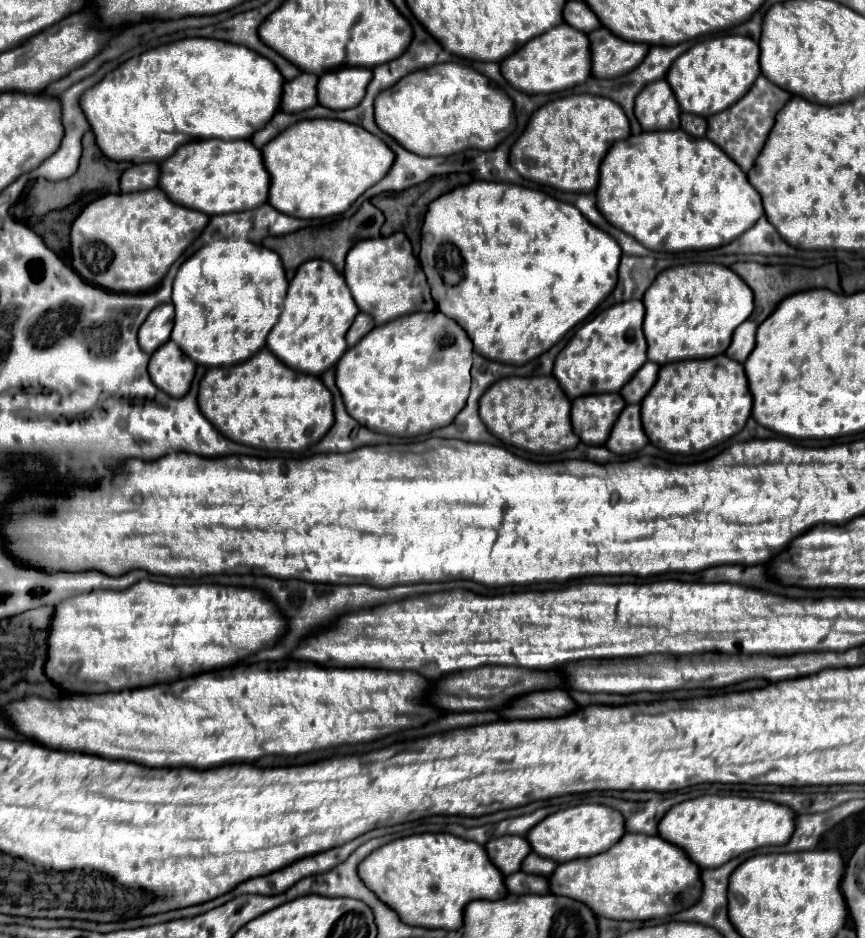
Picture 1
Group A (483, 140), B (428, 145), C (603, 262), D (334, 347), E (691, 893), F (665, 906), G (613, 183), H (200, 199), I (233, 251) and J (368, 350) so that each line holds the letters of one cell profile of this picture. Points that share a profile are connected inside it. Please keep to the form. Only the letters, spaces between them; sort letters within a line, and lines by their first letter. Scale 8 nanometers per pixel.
A B
C
D
E F
G
H
I
J

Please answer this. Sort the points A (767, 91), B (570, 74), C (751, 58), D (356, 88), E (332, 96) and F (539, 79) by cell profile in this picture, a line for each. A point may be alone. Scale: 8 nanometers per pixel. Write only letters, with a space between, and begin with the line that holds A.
A
B F
C
D E

